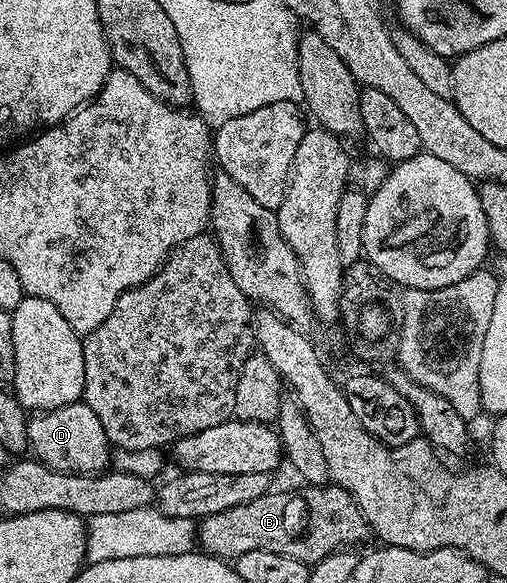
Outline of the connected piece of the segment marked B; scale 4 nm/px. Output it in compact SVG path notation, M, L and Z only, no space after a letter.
M332 483L326 486L306 486L304 490L305 502L321 503L320 529L311 529L304 537L305 521L297 515L297 509L303 505L300 497L291 493L270 491L259 498L251 499L245 505L222 510L200 520L197 525L198 548L206 555L224 561L234 561L244 553L264 549L266 552L279 553L314 565L338 550L345 539L360 535L365 520L347 491Z

